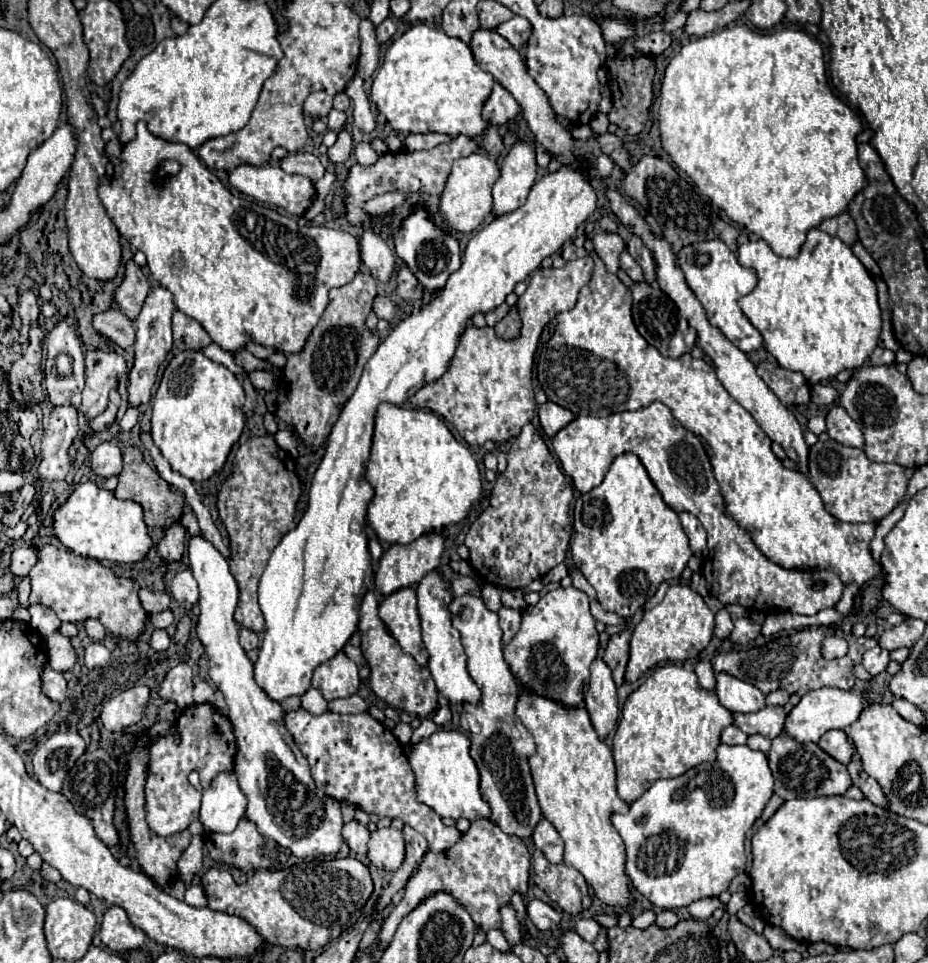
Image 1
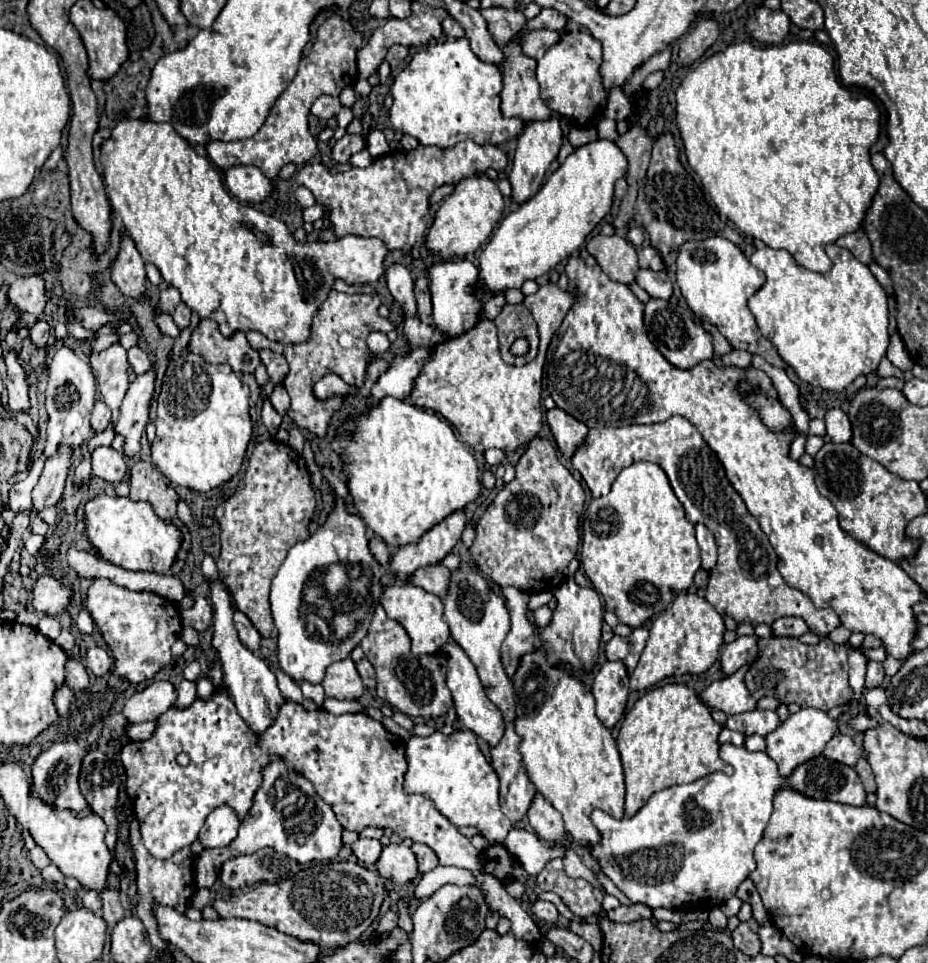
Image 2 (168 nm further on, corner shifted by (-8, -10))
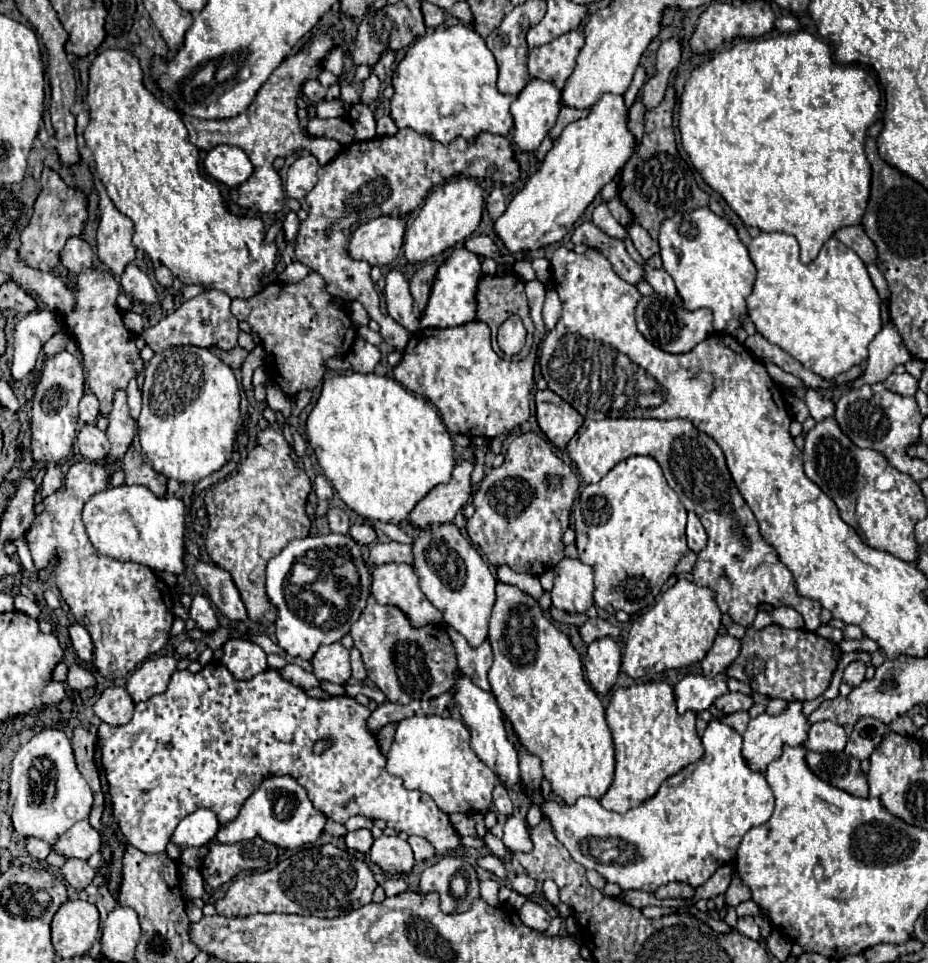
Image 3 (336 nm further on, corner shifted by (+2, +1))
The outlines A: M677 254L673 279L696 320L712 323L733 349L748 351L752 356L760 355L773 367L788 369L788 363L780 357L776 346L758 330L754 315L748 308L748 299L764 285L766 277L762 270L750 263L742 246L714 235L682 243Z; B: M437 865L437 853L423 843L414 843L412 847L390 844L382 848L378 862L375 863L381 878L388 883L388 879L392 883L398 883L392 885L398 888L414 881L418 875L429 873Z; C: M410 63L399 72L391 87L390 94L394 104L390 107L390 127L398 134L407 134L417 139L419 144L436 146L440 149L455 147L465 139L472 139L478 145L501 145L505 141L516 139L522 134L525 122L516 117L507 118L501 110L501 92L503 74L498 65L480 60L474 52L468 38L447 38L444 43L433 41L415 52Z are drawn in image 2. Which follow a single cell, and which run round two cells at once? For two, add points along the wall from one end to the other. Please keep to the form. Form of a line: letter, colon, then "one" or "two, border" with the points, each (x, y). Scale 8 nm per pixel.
A: one
B: two, border (411, 847), (416, 857), (419, 874)
C: one

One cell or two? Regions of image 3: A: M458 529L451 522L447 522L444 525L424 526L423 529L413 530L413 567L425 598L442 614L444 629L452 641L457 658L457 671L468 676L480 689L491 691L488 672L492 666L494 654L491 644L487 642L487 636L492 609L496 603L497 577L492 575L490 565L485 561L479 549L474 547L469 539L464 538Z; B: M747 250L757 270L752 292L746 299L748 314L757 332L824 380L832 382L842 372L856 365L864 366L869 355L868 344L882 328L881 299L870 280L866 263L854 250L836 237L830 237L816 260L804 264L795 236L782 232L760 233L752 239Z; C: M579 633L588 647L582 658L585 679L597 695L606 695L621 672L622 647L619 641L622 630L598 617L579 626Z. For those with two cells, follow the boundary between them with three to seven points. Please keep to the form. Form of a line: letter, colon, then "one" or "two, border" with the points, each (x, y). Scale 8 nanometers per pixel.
A: two, border (444, 624), (455, 629), (473, 647), (486, 641)
B: one
C: two, border (618, 643), (607, 636), (591, 641), (587, 645)

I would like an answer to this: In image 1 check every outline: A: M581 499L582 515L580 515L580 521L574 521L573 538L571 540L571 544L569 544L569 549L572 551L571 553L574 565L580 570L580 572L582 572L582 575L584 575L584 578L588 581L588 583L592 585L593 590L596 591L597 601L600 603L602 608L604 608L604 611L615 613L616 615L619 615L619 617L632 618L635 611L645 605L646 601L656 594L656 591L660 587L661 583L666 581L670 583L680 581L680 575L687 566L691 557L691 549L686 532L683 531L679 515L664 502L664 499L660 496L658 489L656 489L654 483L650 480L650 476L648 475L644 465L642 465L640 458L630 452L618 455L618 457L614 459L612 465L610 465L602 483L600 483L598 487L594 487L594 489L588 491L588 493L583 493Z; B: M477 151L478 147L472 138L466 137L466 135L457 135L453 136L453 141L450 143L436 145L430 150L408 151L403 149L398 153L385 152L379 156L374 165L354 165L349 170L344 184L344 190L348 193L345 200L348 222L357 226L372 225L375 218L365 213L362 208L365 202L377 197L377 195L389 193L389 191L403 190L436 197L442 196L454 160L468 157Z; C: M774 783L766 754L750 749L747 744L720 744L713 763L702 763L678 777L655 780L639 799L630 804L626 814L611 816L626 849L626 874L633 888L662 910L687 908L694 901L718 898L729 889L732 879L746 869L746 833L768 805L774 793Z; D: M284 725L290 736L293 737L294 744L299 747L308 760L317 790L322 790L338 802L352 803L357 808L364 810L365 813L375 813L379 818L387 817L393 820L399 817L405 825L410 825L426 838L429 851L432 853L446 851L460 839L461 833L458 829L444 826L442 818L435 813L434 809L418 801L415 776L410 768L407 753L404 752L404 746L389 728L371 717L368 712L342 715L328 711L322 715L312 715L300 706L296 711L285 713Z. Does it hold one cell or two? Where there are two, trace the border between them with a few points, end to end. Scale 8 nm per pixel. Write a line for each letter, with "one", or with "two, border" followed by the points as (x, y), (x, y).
A: one
B: one
C: one
D: one

